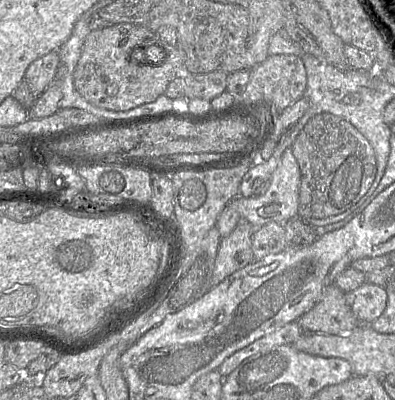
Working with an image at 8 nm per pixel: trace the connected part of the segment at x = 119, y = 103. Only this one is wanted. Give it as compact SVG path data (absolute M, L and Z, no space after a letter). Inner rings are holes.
M131 23L115 24L98 30L92 30L87 35L82 47L80 58L74 69L74 73L73 73L74 87L84 99L86 99L88 102L92 103L95 106L113 111L127 111L142 104L153 102L156 100L158 96L164 94L168 84L175 77L178 77L183 73L184 62L185 62L185 54L181 49L181 47L179 46L179 41L177 46L172 46L167 42L163 41L157 35L156 32L152 32L151 30L143 26L139 26Z

